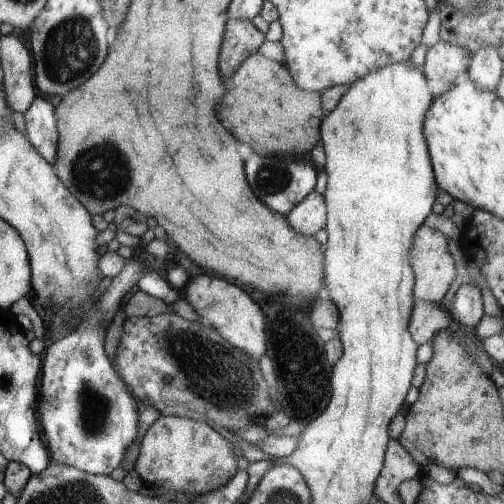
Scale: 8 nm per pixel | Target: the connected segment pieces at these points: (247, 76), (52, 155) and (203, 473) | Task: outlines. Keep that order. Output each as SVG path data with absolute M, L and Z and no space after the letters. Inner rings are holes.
M259 52L251 54L226 82L227 95L222 98L220 120L240 140L256 148L276 146L278 152L286 151L293 157L306 154L316 146L318 126L326 112L322 110L322 94L298 88L287 66L271 61Z
M38 95L23 114L26 122L26 136L36 149L52 166L57 161L59 131L55 108L49 98Z
M160 415L144 434L133 469L143 485L156 486L166 493L201 496L226 486L240 470L232 448L207 422Z

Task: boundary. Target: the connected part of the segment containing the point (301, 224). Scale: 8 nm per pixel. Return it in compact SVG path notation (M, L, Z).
M312 191L300 204L294 206L285 219L294 232L314 237L314 234L325 228L327 223L324 197Z

